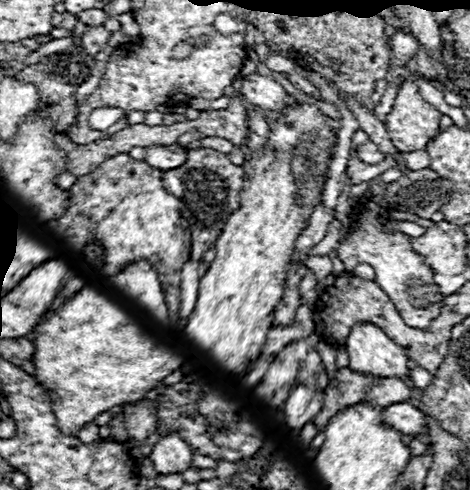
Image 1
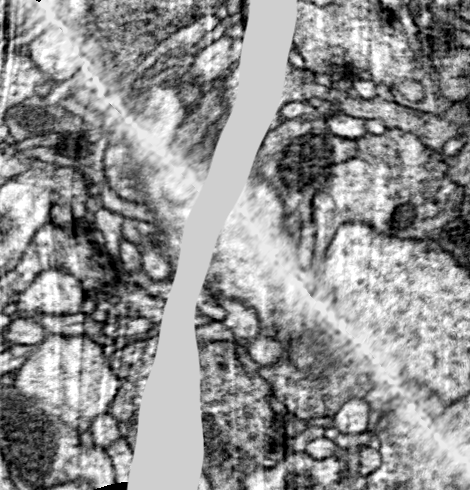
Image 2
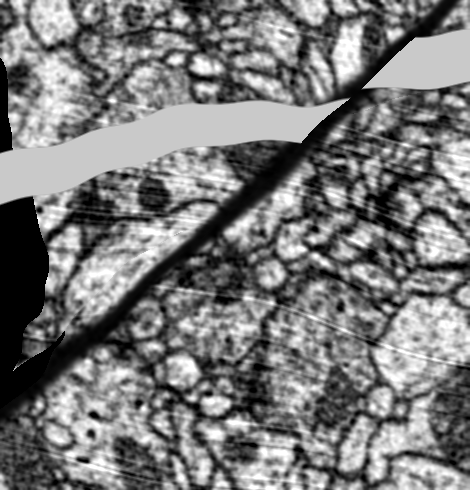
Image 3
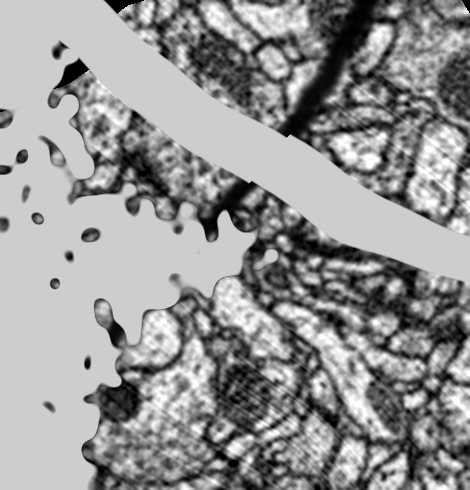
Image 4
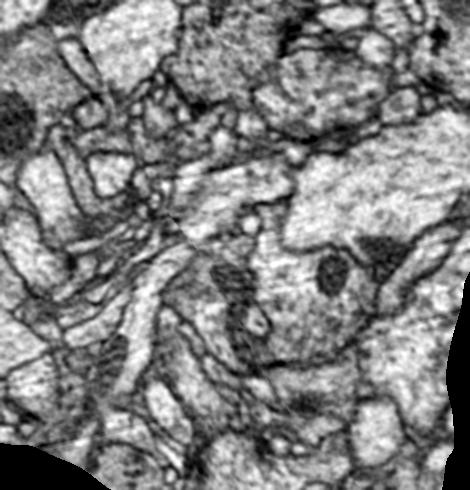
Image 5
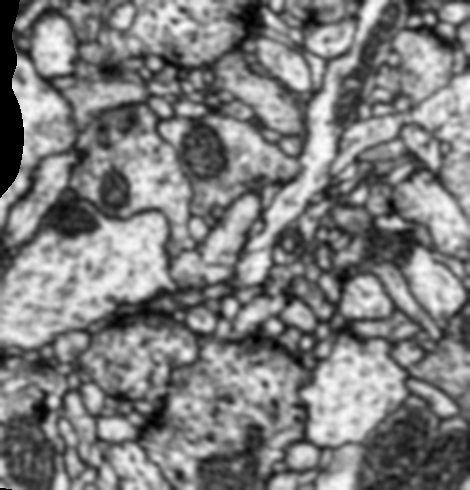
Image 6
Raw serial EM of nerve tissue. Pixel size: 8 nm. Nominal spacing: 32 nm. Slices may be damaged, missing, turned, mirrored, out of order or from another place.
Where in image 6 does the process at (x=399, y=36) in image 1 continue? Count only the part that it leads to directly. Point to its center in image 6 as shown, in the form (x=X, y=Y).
(x=456, y=12)

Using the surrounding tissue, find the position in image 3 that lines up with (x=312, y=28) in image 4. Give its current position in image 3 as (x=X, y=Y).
(x=429, y=419)

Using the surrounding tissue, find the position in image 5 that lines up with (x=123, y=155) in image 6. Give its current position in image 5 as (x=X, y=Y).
(x=315, y=309)

